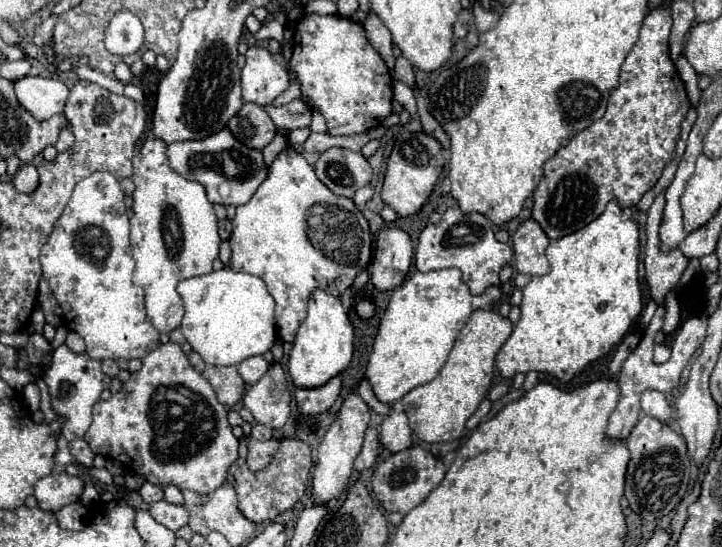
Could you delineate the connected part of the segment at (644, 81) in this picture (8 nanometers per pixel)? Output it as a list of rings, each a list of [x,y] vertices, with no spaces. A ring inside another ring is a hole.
[[[663,4],[647,14],[641,26],[641,34],[629,56],[625,58],[619,74],[619,86],[609,94],[609,106],[601,120],[593,122],[589,128],[579,132],[565,148],[557,152],[543,166],[543,178],[547,190],[533,192],[533,218],[541,224],[551,240],[563,238],[565,234],[585,228],[593,218],[599,218],[613,198],[617,198],[621,210],[637,206],[645,192],[649,192],[661,178],[663,168],[675,156],[675,142],[679,138],[681,122],[691,108],[685,94],[685,86],[669,58],[669,30],[671,30],[671,10]]]

